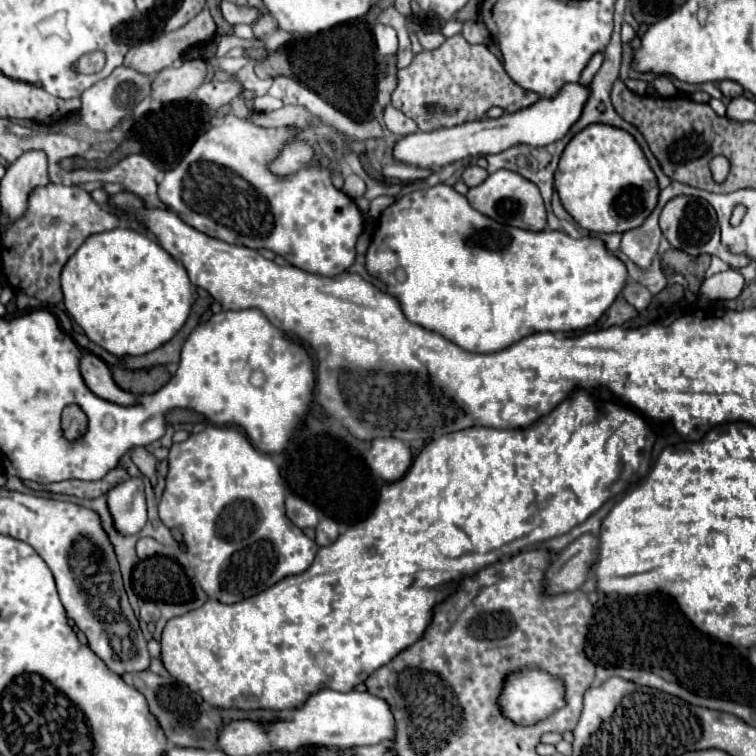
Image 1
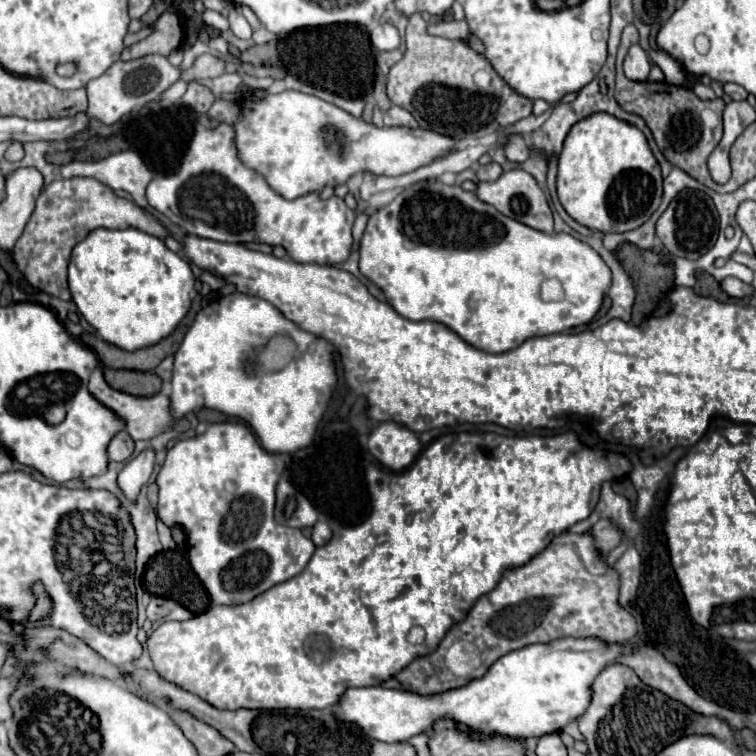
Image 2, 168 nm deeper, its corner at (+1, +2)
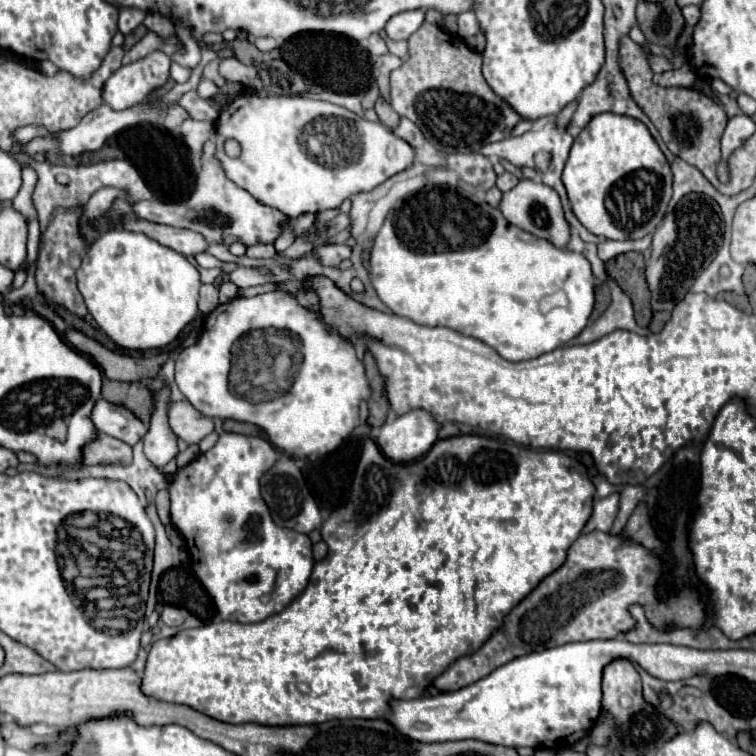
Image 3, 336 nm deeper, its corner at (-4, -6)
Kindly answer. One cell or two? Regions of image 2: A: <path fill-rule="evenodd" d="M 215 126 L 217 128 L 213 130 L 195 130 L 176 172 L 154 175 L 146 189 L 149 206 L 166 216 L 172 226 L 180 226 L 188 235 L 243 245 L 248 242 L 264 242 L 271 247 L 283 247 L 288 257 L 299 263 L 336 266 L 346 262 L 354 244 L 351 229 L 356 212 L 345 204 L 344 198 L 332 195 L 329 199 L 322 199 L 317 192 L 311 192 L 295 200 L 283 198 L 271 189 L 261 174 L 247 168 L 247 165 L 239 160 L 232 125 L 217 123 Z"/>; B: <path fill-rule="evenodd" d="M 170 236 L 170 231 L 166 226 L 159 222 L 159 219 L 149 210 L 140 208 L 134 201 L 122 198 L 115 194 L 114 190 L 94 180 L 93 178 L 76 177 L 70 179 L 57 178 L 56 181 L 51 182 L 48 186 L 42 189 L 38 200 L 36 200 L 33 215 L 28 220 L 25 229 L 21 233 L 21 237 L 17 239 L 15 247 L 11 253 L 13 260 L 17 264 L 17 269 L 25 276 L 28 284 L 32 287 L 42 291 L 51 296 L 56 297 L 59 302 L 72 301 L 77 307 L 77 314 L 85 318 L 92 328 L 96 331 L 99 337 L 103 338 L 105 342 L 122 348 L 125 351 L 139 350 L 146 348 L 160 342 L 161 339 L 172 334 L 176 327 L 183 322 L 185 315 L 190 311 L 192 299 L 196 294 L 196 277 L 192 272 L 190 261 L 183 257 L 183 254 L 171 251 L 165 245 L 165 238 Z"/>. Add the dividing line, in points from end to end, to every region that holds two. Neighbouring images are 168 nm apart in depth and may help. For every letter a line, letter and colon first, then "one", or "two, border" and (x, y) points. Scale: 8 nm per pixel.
A: one
B: two, border (163, 240), (136, 227), (93, 229), (72, 248), (69, 256), (67, 286), (72, 300)

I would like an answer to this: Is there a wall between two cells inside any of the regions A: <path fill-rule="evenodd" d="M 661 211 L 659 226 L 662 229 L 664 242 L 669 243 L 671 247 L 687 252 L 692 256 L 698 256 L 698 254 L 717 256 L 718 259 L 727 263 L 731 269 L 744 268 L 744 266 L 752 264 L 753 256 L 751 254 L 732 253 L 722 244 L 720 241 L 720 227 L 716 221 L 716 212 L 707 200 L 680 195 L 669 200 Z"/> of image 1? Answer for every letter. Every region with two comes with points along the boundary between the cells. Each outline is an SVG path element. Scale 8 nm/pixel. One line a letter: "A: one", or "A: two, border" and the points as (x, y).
A: one

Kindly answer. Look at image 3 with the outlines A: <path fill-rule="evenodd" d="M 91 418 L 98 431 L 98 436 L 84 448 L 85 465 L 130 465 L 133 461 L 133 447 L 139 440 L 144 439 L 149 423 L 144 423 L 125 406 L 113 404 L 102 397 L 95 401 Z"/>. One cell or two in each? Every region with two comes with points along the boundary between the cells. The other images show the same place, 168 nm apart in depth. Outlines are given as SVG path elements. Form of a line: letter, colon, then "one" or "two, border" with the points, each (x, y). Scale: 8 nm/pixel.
A: two, border (98, 433), (102, 432), (121, 439), (132, 447)

